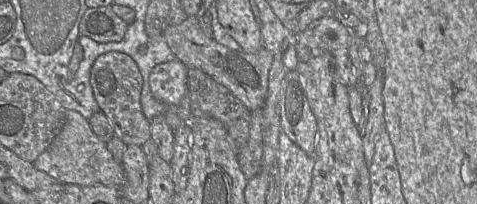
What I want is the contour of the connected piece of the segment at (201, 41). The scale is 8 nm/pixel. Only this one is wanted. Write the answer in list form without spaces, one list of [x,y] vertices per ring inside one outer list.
[[[187,17],[187,19],[179,25],[168,25],[164,29],[163,37],[175,58],[183,62],[187,68],[199,69],[216,82],[225,86],[249,111],[253,112],[264,107],[268,92],[269,72],[273,63],[273,53],[269,52],[266,48],[262,47],[255,53],[231,50],[219,44],[213,37],[206,36],[198,24],[197,17]]]

